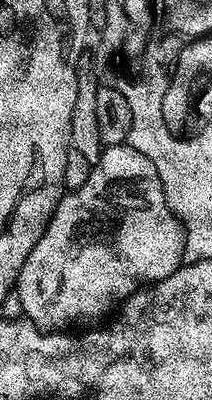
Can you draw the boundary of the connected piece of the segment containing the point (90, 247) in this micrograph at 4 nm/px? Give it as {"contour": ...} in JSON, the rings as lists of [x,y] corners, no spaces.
{"contour":[[[129,143],[106,146],[101,159],[91,166],[89,179],[81,187],[64,192],[47,230],[37,239],[37,247],[29,251],[21,267],[17,292],[23,317],[44,331],[90,326],[98,322],[95,321],[98,317],[106,318],[117,303],[126,301],[137,290],[173,275],[184,264],[184,247],[183,225],[165,199],[157,167]]]}

